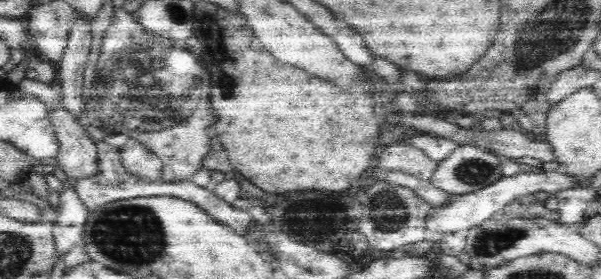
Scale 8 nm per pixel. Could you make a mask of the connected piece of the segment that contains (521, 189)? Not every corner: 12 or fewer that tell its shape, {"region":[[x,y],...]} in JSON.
{"region":[[521,171],[456,195],[429,231],[468,231],[521,195],[577,184],[561,171]]}

